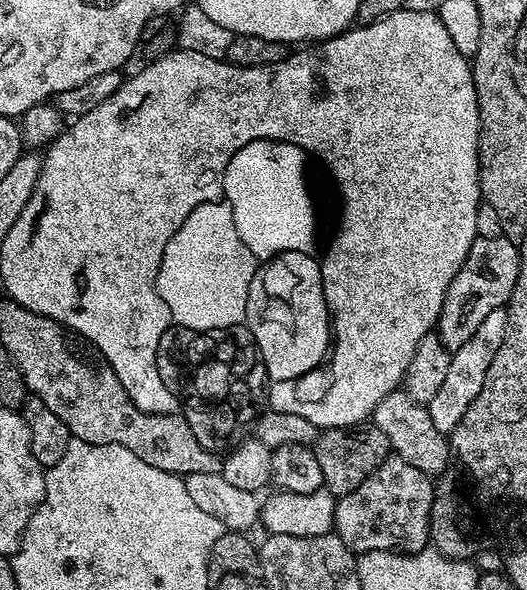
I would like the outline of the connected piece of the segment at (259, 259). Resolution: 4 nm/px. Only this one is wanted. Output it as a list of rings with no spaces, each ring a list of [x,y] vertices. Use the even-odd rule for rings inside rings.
[[[256,143],[246,147],[228,171],[228,193],[236,211],[240,235],[248,241],[254,261],[256,277],[286,255],[302,255],[320,263],[320,255],[326,253],[326,199],[328,199],[328,175],[296,175],[292,183],[284,183],[284,163],[276,159],[279,151],[288,151],[289,143]]]

